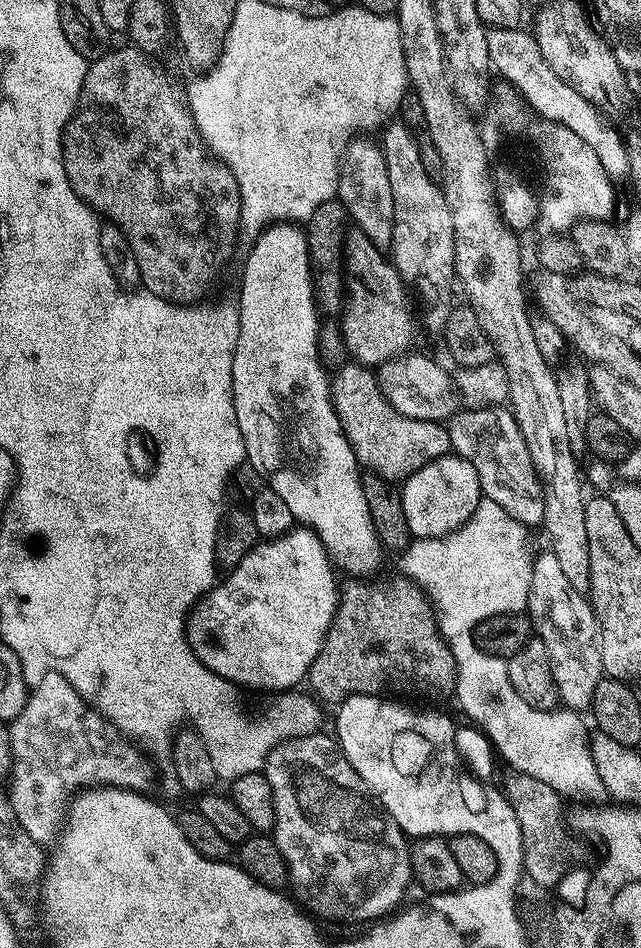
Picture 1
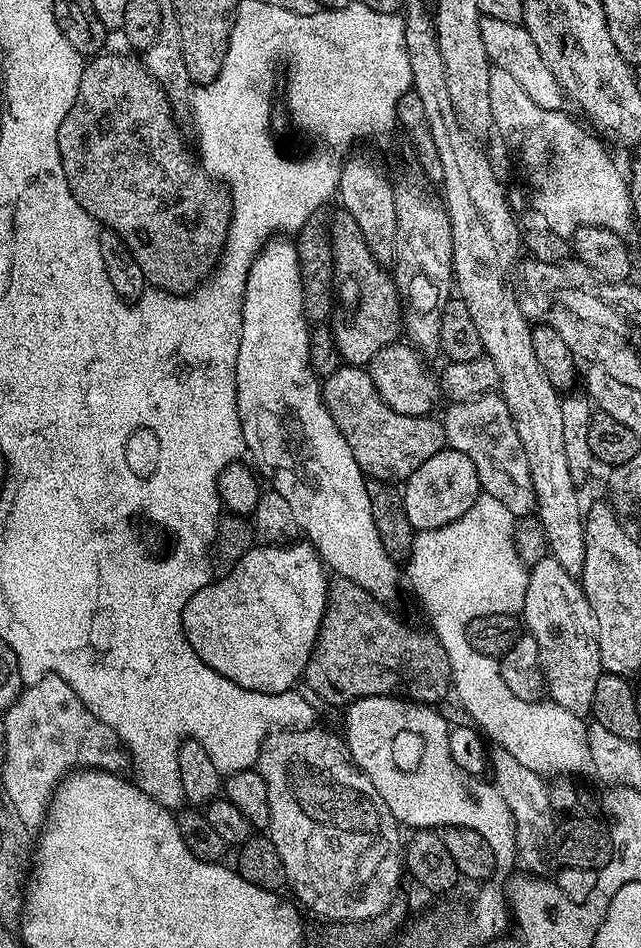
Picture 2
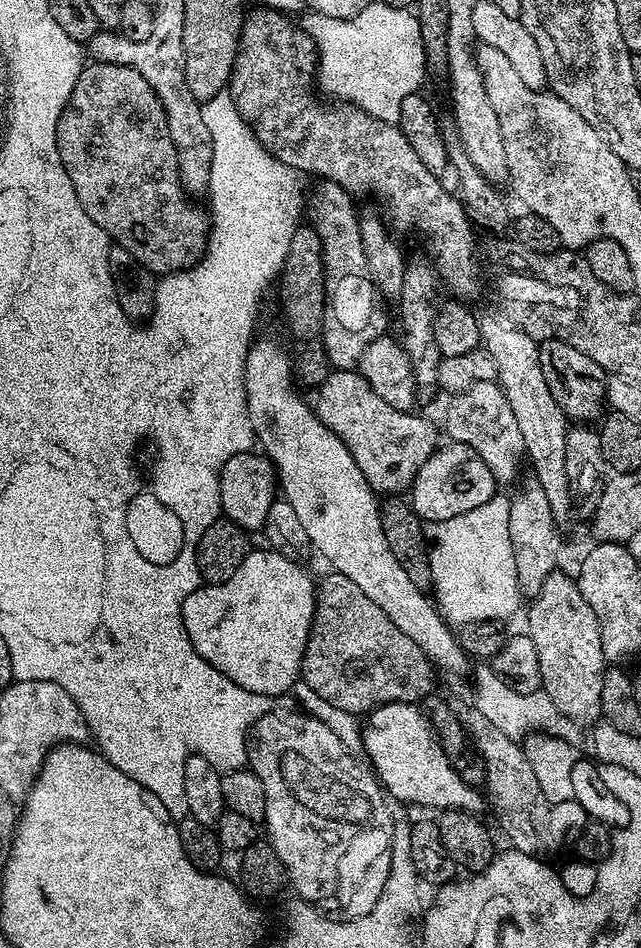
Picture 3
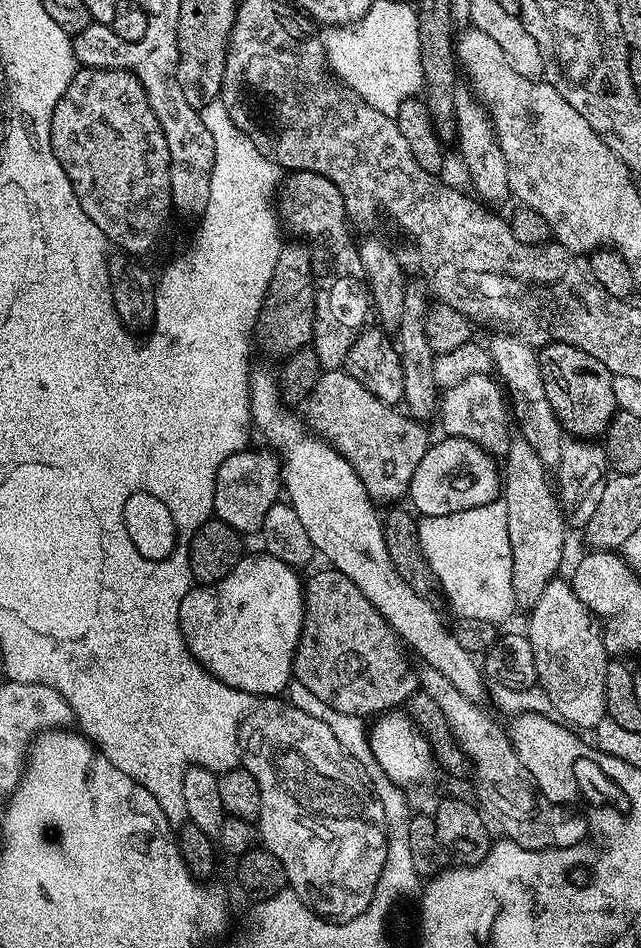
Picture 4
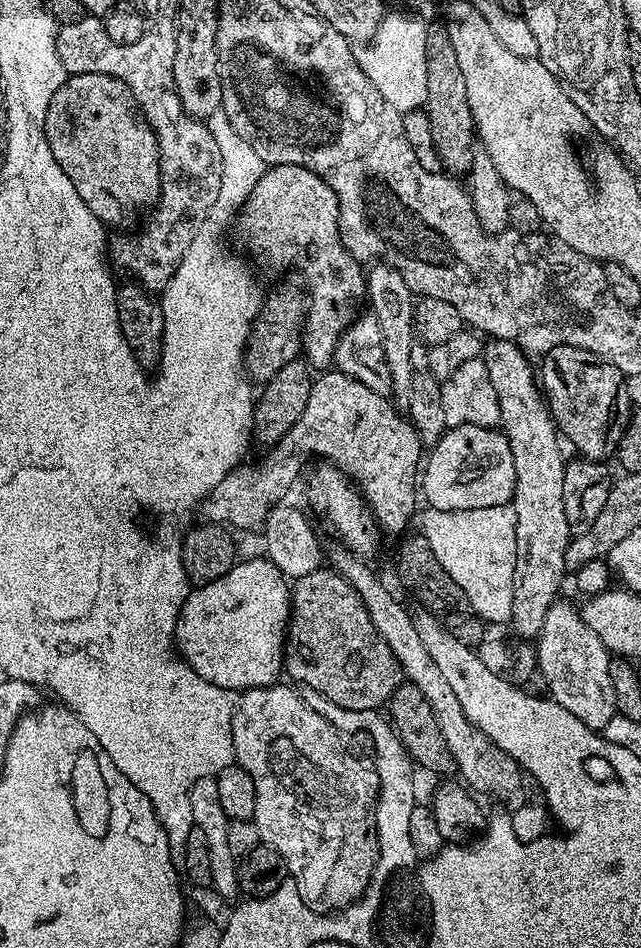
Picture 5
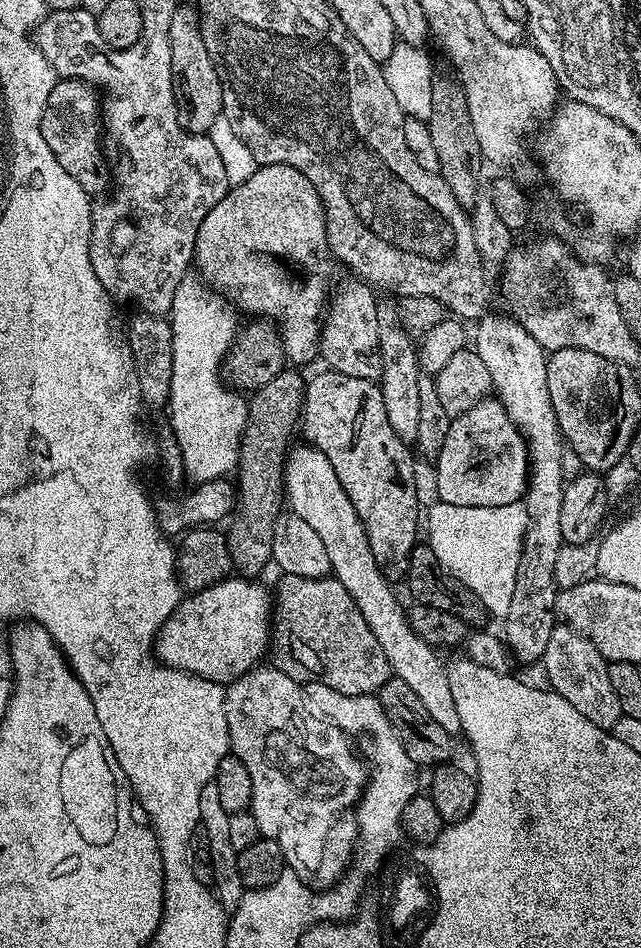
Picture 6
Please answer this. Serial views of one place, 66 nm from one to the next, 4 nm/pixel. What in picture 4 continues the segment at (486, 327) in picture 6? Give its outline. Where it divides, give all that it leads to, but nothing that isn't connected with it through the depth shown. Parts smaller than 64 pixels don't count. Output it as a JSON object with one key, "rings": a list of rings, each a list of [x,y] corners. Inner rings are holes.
{"rings":[[[523,438],[513,439],[506,459],[508,465],[502,468],[502,499],[508,515],[506,526],[510,530],[514,598],[517,609],[531,610],[538,598],[542,598],[546,586],[557,579],[559,572],[556,571],[564,560],[566,525],[549,469],[532,443]]]}

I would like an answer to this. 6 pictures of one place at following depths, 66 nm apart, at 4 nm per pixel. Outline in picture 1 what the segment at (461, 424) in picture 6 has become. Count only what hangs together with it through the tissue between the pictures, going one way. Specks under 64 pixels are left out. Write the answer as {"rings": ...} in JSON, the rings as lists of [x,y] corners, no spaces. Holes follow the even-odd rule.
{"rings":[[[449,454],[422,466],[407,480],[403,481],[400,501],[408,531],[413,537],[438,540],[458,530],[474,514],[482,498],[478,474],[470,462],[460,456]]]}

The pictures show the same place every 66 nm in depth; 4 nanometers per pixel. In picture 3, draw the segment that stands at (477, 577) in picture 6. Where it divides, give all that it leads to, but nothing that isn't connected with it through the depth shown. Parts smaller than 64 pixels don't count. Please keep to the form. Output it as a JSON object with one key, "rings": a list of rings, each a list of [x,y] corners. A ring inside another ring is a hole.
{"rings":[[[497,494],[490,498],[490,502],[482,502],[478,506],[474,506],[474,510],[466,510],[466,514],[458,514],[458,518],[446,518],[445,520],[437,520],[429,523],[424,529],[424,539],[426,541],[426,559],[428,562],[428,571],[430,573],[431,591],[436,591],[434,595],[435,603],[438,605],[441,616],[449,625],[459,626],[461,624],[469,624],[472,620],[495,620],[503,621],[503,616],[512,616],[520,608],[522,597],[520,595],[520,587],[518,586],[518,578],[514,570],[514,550],[510,546],[510,506],[511,499],[506,495]]]}

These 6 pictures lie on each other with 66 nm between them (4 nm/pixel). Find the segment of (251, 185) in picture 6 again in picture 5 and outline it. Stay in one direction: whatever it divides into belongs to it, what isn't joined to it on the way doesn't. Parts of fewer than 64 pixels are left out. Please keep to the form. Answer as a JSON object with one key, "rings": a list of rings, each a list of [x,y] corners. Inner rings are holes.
{"rings":[[[273,164],[265,167],[264,173],[261,178],[258,179],[257,185],[250,190],[249,196],[245,198],[244,204],[241,205],[239,211],[235,215],[234,227],[235,226],[237,234],[240,235],[242,239],[248,240],[249,250],[252,251],[254,255],[261,256],[270,267],[284,268],[287,264],[300,264],[300,272],[304,275],[305,280],[303,280],[303,283],[306,285],[306,311],[302,325],[302,352],[313,369],[331,369],[334,364],[334,350],[338,346],[338,338],[344,333],[345,328],[347,328],[354,319],[354,311],[352,312],[352,307],[354,307],[359,300],[363,301],[366,296],[365,269],[362,267],[361,261],[353,258],[350,252],[346,250],[346,246],[342,246],[342,238],[340,237],[340,203],[334,194],[334,190],[330,190],[330,186],[326,186],[326,182],[322,182],[322,178],[318,178],[318,174],[306,170],[306,166]]]}

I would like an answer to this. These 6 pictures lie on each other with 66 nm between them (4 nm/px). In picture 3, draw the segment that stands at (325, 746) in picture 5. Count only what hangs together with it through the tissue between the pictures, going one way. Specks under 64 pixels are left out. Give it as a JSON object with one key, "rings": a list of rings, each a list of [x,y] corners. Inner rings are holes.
{"rings":[[[273,710],[268,715],[258,718],[252,729],[248,731],[247,767],[251,768],[254,774],[258,774],[258,782],[262,782],[262,790],[266,790],[266,814],[263,823],[263,827],[268,828],[266,840],[267,843],[271,844],[272,849],[276,851],[278,858],[282,858],[282,866],[288,875],[288,884],[290,888],[296,891],[295,895],[299,899],[311,904],[317,912],[331,913],[337,920],[362,918],[362,914],[370,914],[370,910],[374,910],[378,898],[382,898],[382,890],[386,886],[390,874],[392,829],[394,827],[392,822],[393,809],[388,808],[389,801],[386,799],[385,793],[382,791],[382,785],[376,779],[371,767],[364,762],[359,764],[352,757],[355,756],[353,749],[345,746],[342,738],[338,738],[338,734],[334,734],[334,730],[330,730],[330,726],[326,726],[322,721],[314,719],[313,716],[309,716],[303,711],[295,711],[279,712],[279,710]]]}

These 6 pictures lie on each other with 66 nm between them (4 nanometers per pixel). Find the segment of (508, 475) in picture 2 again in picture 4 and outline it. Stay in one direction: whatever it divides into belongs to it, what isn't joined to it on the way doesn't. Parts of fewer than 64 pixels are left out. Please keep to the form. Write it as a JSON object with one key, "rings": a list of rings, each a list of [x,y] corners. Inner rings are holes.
{"rings":[[[470,374],[468,378],[462,378],[456,386],[450,386],[443,389],[440,398],[440,407],[438,409],[438,421],[444,427],[442,430],[444,436],[461,436],[467,440],[487,449],[493,454],[504,454],[508,451],[510,435],[508,436],[508,406],[504,402],[504,396],[500,393],[501,385],[492,381],[493,377],[488,374]]]}

